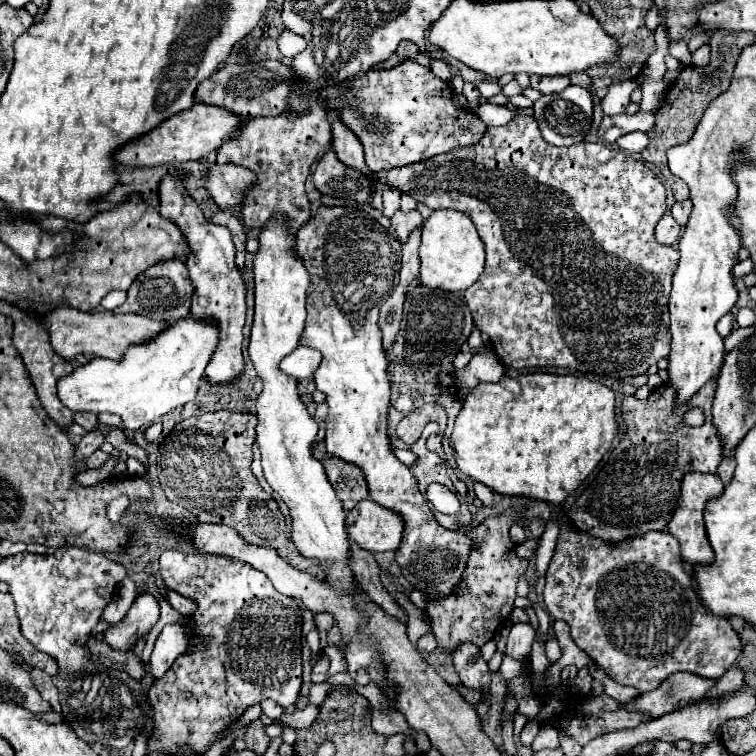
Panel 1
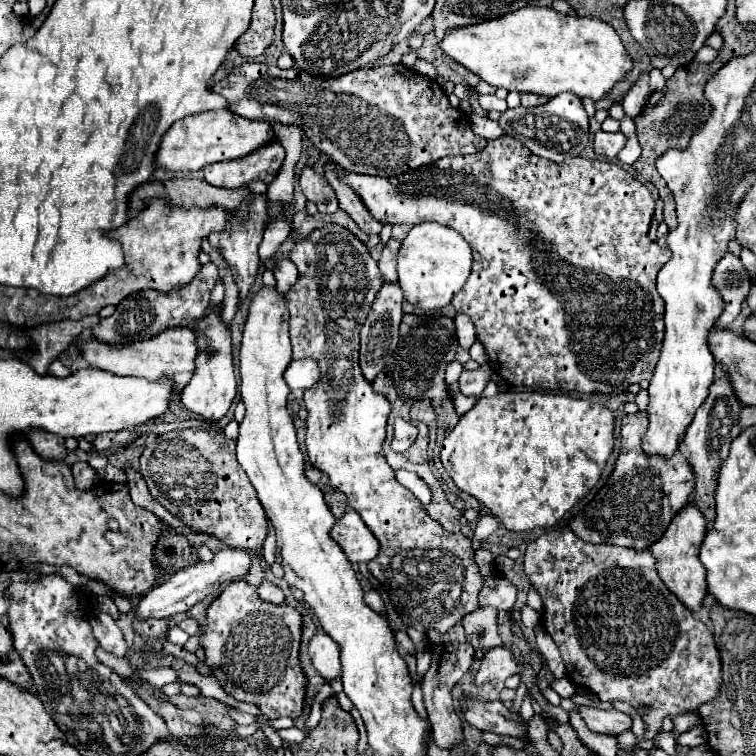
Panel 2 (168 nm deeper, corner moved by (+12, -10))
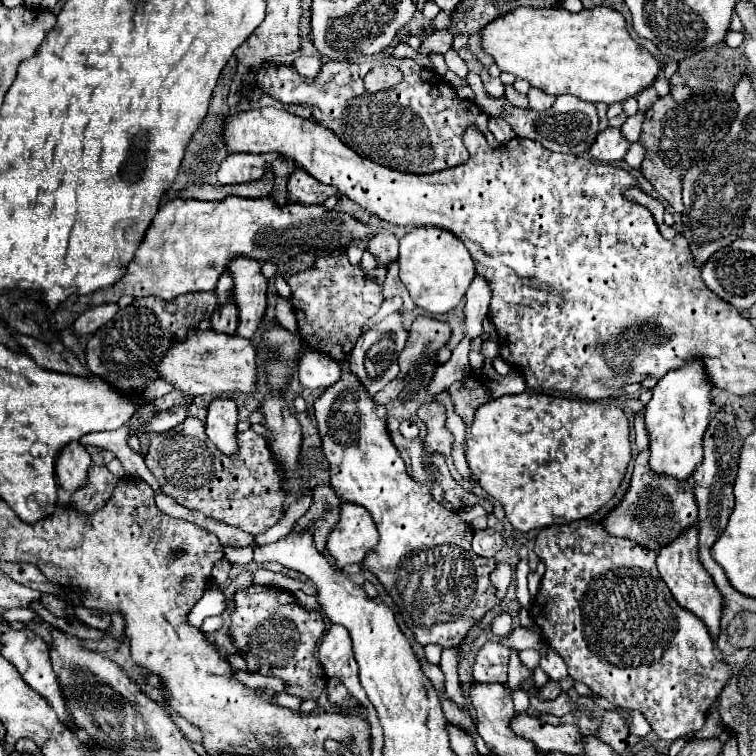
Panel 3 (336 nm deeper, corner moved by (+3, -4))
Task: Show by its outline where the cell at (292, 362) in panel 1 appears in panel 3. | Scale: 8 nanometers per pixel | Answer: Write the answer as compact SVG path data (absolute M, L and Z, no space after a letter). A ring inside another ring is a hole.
M307 351L299 359L299 381L309 389L325 389L333 385L341 375L341 369L335 361L325 357L321 351Z

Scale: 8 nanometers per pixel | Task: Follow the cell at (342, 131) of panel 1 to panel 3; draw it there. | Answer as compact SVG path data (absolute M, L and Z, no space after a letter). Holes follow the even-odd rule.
M377 231L375 237L371 237L367 249L377 257L377 267L389 265L399 253L399 239L391 231Z

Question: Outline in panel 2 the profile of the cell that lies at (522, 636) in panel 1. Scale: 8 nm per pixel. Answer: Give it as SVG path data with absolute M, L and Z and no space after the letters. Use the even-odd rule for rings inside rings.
M494 647L490 649L480 663L480 669L476 673L476 687L478 687L478 695L484 701L496 701L500 691L504 689L504 681L510 675L522 673L524 669L528 669L528 665L516 665L512 651L506 647Z

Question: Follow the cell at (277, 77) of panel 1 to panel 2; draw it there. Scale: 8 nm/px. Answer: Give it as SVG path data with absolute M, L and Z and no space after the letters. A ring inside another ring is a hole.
M244 63L240 67L236 67L226 79L218 81L214 85L214 91L216 93L222 93L228 103L230 103L230 111L234 111L236 115L240 117L248 117L248 119L264 119L264 121L270 121L270 119L276 119L280 123L288 123L288 125L298 125L304 129L306 137L312 139L314 147L318 147L328 159L332 159L336 165L340 165L342 169L346 171L352 171L352 173L364 173L364 175L380 175L380 177L396 177L396 175L402 175L402 173L408 173L410 169L418 169L422 165L428 165L428 163L434 163L446 155L470 155L474 153L472 149L476 151L482 151L486 147L486 139L484 137L478 137L474 135L474 131L470 129L470 117L462 115L460 109L454 109L444 93L444 89L434 81L434 89L432 89L432 81L420 73L416 73L414 69L398 63L398 65L380 65L380 67L372 67L372 69L358 69L358 71L352 71L352 73L346 73L346 75L340 75L340 77L332 77L332 79L320 79L320 77L312 77L312 75L306 75L306 71L300 71L298 67L292 67L288 71L276 67L276 65L264 65L264 63Z

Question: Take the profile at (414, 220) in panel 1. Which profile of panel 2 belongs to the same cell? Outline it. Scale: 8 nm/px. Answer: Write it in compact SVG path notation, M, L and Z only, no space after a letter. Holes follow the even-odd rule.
M390 239L382 249L382 255L378 259L378 267L382 271L382 281L384 283L394 283L396 281L396 255L398 255L398 249L400 249L400 241L396 241L396 239Z

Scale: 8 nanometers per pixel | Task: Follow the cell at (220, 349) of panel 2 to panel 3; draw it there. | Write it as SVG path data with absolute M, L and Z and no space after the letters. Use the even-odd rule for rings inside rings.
M217 397L207 407L207 435L225 455L235 453L235 429L237 425L237 405L233 399Z

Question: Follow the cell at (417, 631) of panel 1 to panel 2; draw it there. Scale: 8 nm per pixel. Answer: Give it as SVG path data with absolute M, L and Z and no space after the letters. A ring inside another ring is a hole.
M371 590L364 594L366 604L378 613L386 613L384 601L377 590Z

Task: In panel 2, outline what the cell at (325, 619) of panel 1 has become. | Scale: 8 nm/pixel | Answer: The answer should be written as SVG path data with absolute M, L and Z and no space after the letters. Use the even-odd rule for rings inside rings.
M318 633L310 641L310 659L316 671L326 679L334 681L342 677L340 671L340 645L326 633Z

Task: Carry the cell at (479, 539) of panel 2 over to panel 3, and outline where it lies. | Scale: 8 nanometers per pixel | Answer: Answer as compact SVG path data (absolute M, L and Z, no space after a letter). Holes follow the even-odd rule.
M483 529L483 531L475 531L473 537L473 551L481 557L495 557L495 553L501 549L503 545L503 537L499 531L495 529Z

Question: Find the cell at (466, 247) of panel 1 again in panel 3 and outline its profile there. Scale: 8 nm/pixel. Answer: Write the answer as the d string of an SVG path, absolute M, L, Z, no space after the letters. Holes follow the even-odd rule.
M433 225L417 227L401 239L399 267L401 267L399 269L399 279L407 287L411 299L415 301L417 307L421 307L429 313L449 313L449 311L453 311L459 305L459 301L465 297L465 291L471 285L471 281L475 279L475 263L473 263L469 251L465 249L465 245L451 231L441 229L441 227L433 227Z

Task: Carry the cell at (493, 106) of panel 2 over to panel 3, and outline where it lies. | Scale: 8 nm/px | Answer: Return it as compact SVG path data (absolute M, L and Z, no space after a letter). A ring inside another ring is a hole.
M487 69L481 71L481 79L483 79L483 85L487 89L487 93L491 97L503 97L505 95L505 85L501 83L501 79L493 79L487 75Z

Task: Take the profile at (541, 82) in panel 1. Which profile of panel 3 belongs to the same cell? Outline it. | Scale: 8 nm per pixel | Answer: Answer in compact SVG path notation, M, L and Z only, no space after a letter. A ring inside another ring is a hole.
M535 87L529 89L527 97L529 97L529 107L539 109L539 111L543 111L543 109L547 109L547 107L551 107L555 103L553 95L547 95L547 93L543 93L541 89L535 89Z

